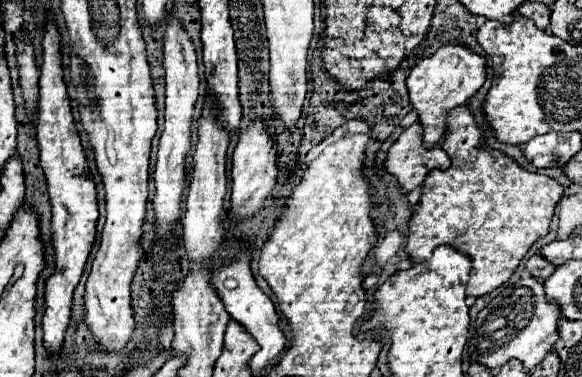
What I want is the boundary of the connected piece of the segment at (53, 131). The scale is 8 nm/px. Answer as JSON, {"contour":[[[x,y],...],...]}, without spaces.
{"contour":[[[53,22],[45,28],[43,38],[43,64],[41,64],[41,100],[39,100],[39,120],[37,120],[37,142],[41,152],[41,166],[47,178],[49,200],[51,200],[51,244],[55,250],[55,272],[45,282],[45,314],[41,320],[43,346],[51,356],[59,356],[71,320],[71,298],[73,290],[83,274],[87,256],[95,242],[95,224],[99,218],[97,210],[97,190],[89,174],[83,146],[73,122],[67,88],[63,82],[61,54],[59,54],[59,34]]]}

